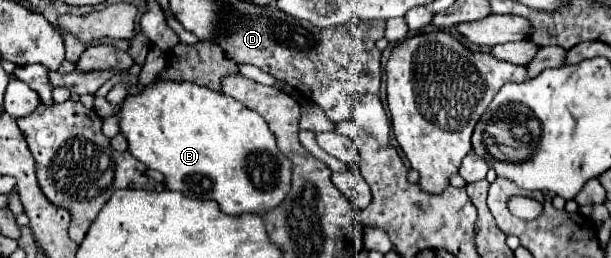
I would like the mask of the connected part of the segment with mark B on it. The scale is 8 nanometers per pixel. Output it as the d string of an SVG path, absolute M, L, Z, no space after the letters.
M154 80L144 92L132 94L122 102L120 130L128 140L132 156L164 174L168 190L184 192L190 198L216 200L230 216L266 214L278 208L292 188L292 162L278 150L274 132L268 128L266 120L242 102L222 92L212 92L206 86Z

